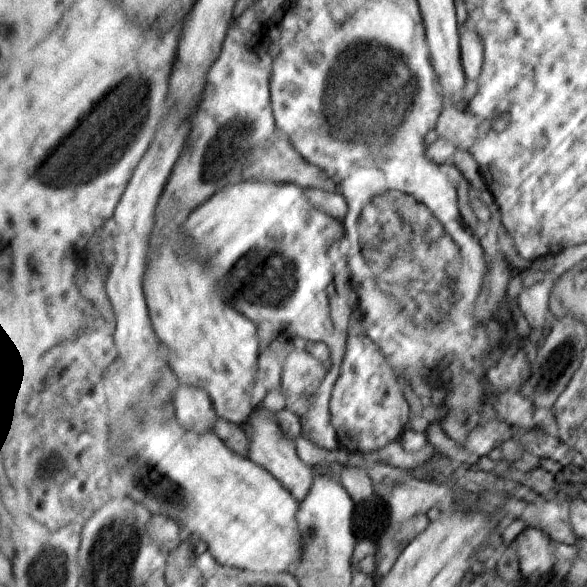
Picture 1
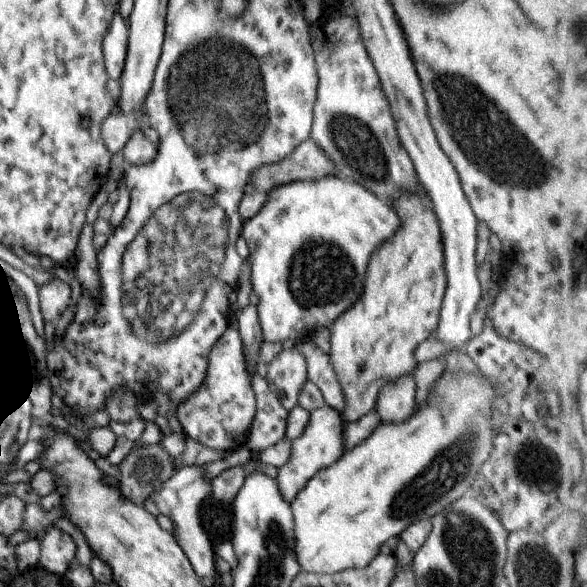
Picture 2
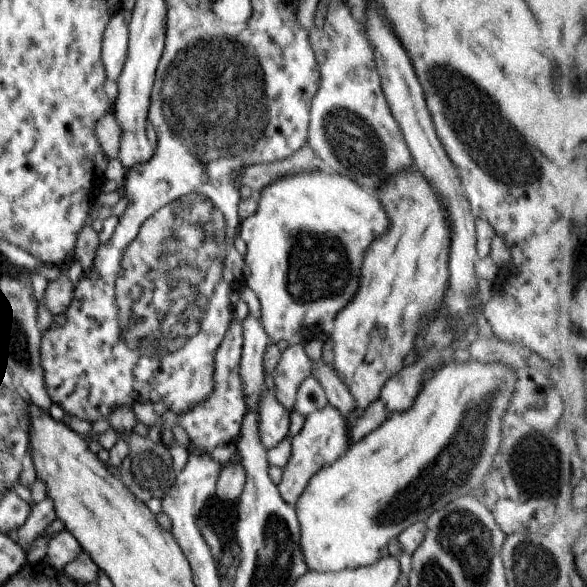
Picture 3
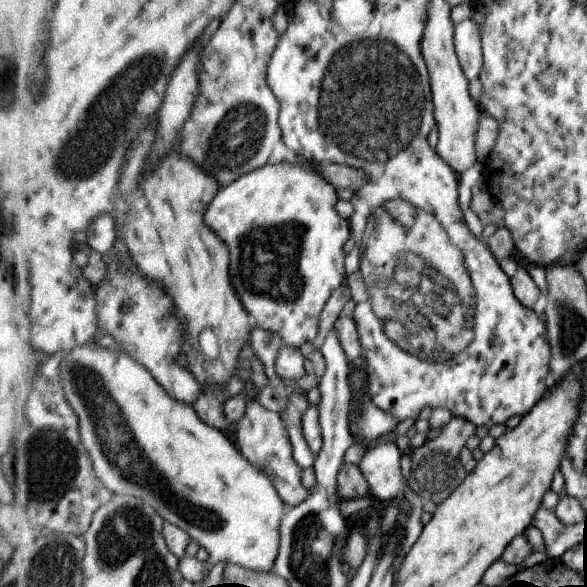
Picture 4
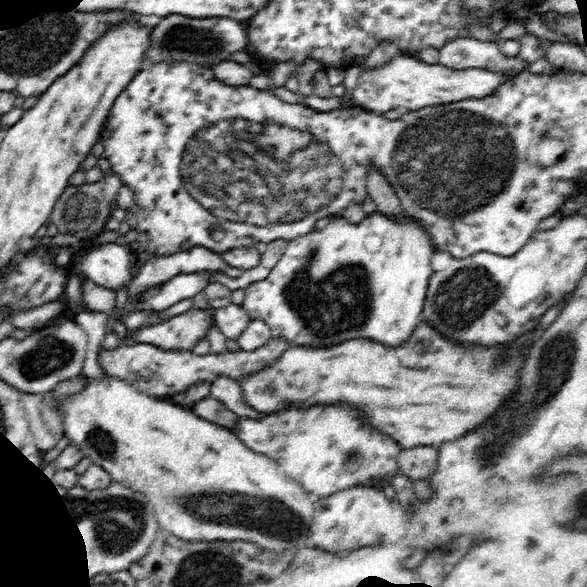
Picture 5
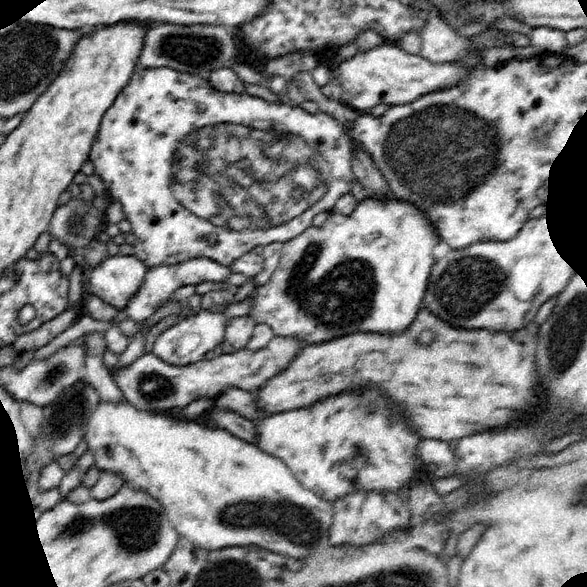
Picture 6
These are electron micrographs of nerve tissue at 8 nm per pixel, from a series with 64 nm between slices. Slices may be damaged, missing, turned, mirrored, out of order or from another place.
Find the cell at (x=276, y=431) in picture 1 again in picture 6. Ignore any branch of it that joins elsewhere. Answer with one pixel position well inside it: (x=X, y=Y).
(x=147, y=382)

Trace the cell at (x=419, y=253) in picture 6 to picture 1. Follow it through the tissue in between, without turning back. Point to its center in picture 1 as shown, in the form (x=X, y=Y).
(x=269, y=246)

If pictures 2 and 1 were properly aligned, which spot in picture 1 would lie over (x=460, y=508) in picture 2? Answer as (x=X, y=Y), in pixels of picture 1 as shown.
(x=126, y=508)

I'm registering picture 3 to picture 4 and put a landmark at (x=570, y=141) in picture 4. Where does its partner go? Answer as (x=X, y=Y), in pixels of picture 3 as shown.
(x=16, y=141)

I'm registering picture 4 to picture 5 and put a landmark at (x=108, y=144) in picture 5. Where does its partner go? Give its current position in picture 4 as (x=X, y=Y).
(x=491, y=425)

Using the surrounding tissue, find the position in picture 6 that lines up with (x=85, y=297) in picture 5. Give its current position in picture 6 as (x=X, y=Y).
(x=86, y=310)

